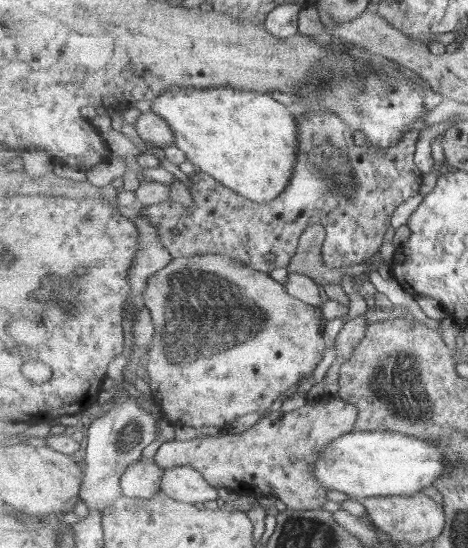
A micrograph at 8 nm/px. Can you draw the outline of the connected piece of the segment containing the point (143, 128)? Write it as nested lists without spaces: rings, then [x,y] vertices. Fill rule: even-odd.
[[[152,109],[140,116],[136,129],[140,138],[151,141],[162,148],[175,145],[177,142],[177,135],[175,135],[175,129],[171,127],[171,123]]]

